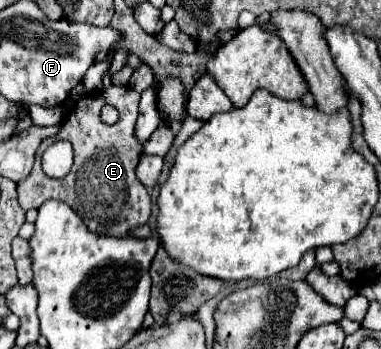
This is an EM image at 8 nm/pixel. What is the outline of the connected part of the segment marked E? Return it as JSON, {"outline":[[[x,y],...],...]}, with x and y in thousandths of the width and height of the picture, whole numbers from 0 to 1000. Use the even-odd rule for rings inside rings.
{"outline":[[[291,244],[270,261],[218,272],[197,295],[186,324],[176,324],[176,335],[155,364],[155,381],[144,387],[144,398],[176,398],[192,415],[197,467],[181,501],[160,513],[134,513],[113,496],[108,438],[118,433],[118,415],[134,415],[134,398],[108,404],[92,438],[92,473],[81,496],[45,524],[50,587],[66,605],[102,599],[123,570],[165,576],[186,599],[197,587],[197,605],[218,628],[218,639],[244,668],[260,668],[260,673],[323,679],[323,673],[339,673],[349,650],[381,645],[396,616],[396,559],[354,501],[365,444],[375,438],[375,415],[354,404],[360,335],[365,335],[365,266],[354,266],[354,255],[344,255],[339,244],[318,244],[318,249]],[[270,301],[297,301],[312,312],[318,335],[302,358],[276,358],[265,347]],[[265,633],[276,633],[276,650],[265,650]]]}

